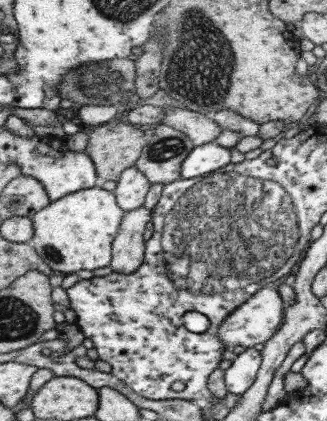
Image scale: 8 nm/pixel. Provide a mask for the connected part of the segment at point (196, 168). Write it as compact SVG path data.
M214 141L194 146L182 160L179 177L190 179L198 177L229 164L229 149Z

